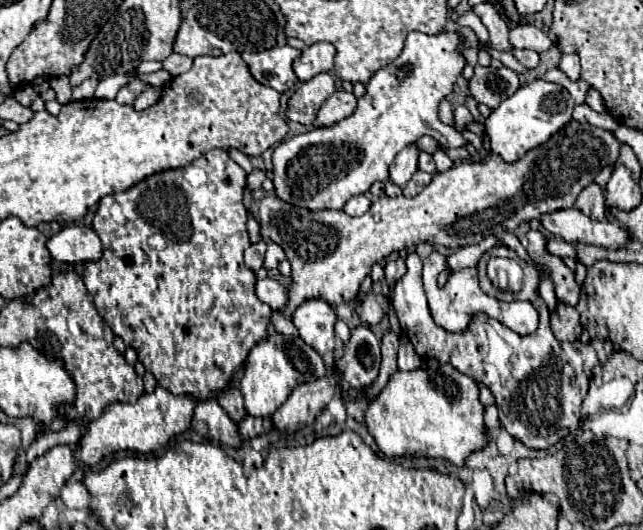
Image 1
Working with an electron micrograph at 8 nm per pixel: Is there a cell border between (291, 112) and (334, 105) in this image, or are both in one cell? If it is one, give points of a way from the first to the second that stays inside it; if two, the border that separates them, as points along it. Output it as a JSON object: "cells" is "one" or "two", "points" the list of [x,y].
{"cells":"two","points":[[312,126],[323,102],[338,87]]}

